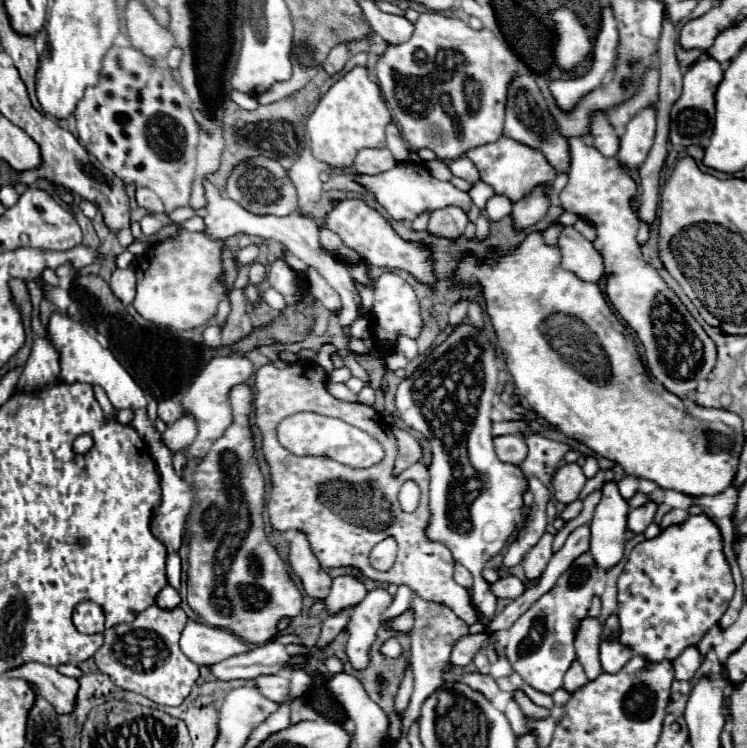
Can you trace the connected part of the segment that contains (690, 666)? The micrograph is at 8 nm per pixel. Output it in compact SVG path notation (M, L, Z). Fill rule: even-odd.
M689 647L685 649L685 653L681 653L681 657L677 657L677 661L673 661L673 669L675 669L675 679L677 681L691 681L695 671L699 669L703 657L699 655L697 647Z

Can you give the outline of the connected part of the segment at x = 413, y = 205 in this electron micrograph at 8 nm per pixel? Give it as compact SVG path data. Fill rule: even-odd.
M401 161L393 169L379 173L379 175L357 175L355 183L365 187L377 199L377 203L391 215L391 219L395 219L395 221L411 223L423 211L435 211L435 209L449 207L449 205L457 205L465 213L469 213L469 209L471 209L469 195L465 191L459 191L457 187L453 187L449 181L435 179L429 173L429 169L425 167L425 163Z

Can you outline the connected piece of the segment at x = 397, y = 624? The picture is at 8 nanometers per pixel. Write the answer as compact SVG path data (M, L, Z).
M407 611L407 613L403 613L401 617L389 621L389 627L391 627L393 631L397 631L397 633L411 631L411 627L413 627L413 611Z

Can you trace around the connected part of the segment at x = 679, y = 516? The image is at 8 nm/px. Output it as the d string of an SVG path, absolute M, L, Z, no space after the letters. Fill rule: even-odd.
M673 509L673 511L669 511L669 513L663 517L663 521L661 521L661 531L665 531L665 529L671 527L671 525L681 525L687 517L689 517L689 513L683 511L683 509Z

